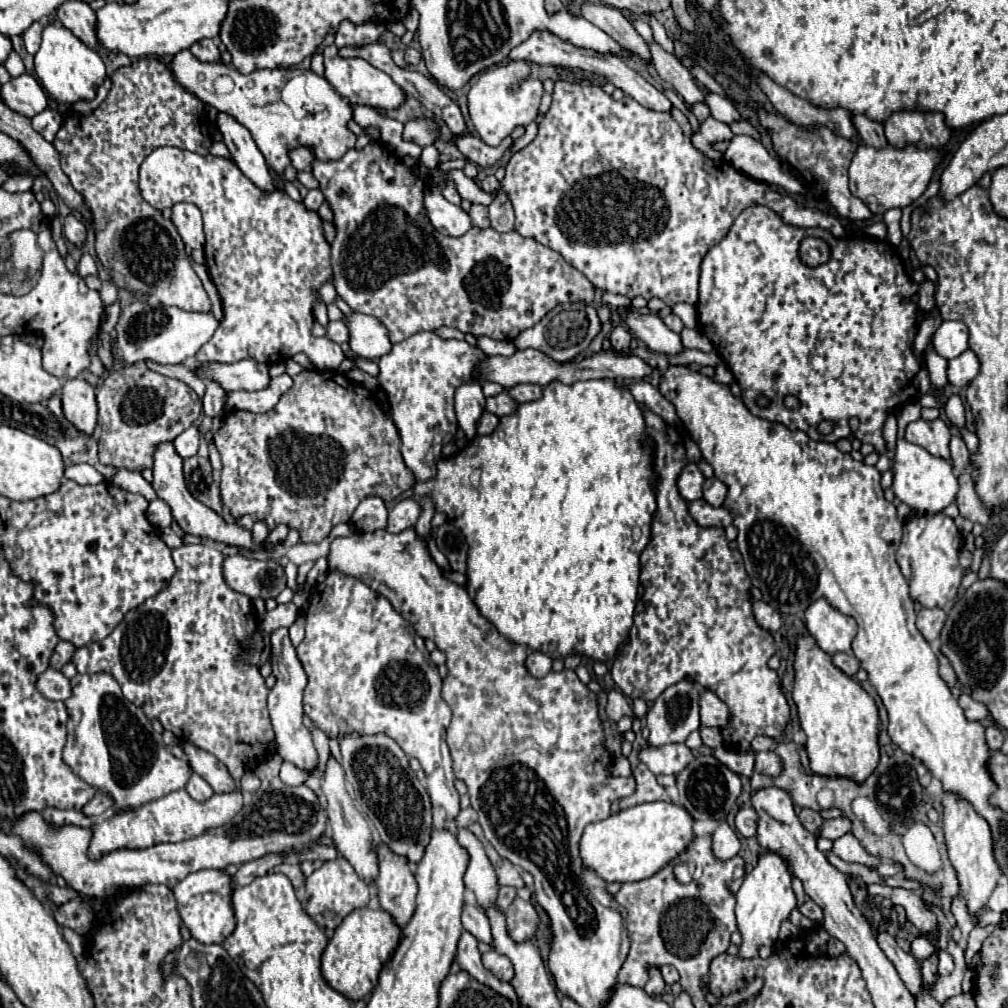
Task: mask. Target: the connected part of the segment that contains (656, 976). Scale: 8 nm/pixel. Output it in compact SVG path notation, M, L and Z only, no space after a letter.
M648 968L648 972L650 972L650 980L648 980L648 984L644 986L644 990L646 990L648 994L656 996L656 994L660 994L660 992L664 990L664 978L662 978L662 974L660 974L658 968Z

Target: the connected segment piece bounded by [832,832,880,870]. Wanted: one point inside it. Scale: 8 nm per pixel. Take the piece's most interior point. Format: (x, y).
(847, 847)

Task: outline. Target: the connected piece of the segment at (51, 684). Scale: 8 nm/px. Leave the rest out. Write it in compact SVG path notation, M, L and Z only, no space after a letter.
M44 670L36 680L36 690L48 700L66 700L72 694L70 680L58 670Z

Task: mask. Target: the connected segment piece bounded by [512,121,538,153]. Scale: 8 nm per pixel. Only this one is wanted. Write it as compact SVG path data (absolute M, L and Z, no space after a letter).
M531 122L527 127L525 127L525 133L516 142L513 143L512 151L515 153L527 146L537 135L538 126L536 122Z

